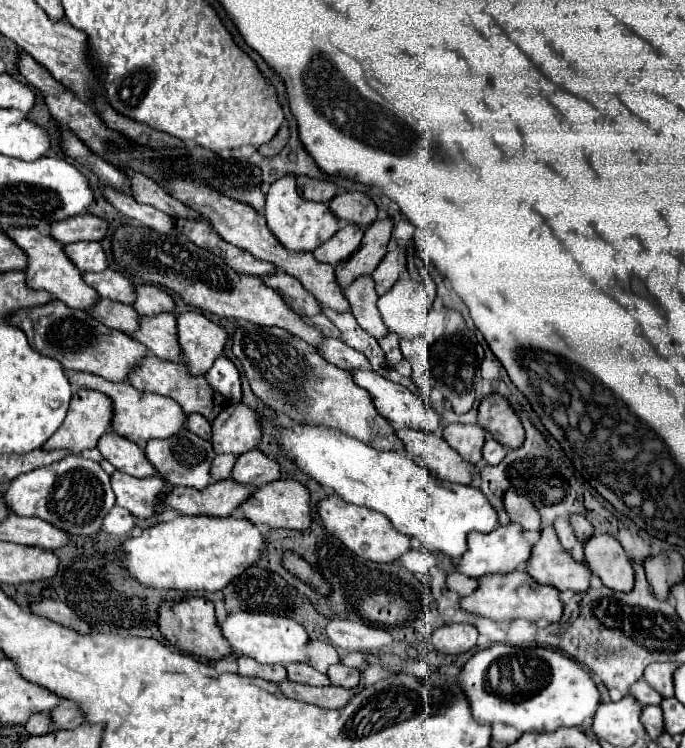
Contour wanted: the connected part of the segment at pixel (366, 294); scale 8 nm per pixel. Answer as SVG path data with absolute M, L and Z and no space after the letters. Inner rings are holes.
M362 276L362 278L356 278L350 286L346 286L346 290L342 290L344 296L348 298L350 302L350 308L352 308L352 314L354 318L358 320L358 324L370 332L374 338L382 338L386 336L386 326L378 314L378 308L376 308L376 300L378 300L378 294L374 290L374 280L372 276Z

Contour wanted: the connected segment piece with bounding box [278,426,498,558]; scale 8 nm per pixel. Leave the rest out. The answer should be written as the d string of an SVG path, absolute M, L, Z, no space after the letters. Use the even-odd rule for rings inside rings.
M324 426L280 428L284 452L316 482L336 492L342 500L384 514L398 532L418 538L450 558L462 558L470 532L490 532L498 526L498 514L488 498L474 486L442 482L412 458L400 452L380 452L338 430Z

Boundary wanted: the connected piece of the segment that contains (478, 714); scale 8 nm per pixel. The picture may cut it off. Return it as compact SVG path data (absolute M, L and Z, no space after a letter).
M492 644L478 650L462 668L460 684L478 722L512 724L518 732L550 732L558 726L580 726L600 706L600 692L586 668L552 648L514 648Z

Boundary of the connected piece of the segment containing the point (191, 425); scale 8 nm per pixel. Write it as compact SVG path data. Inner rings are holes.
M190 414L186 420L186 426L190 432L198 434L200 438L210 440L210 422L206 418L202 418L202 414Z

